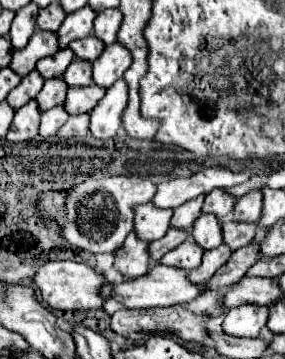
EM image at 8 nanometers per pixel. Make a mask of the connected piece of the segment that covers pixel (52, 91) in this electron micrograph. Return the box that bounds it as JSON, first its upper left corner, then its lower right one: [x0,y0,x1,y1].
[36,78,66,112]

